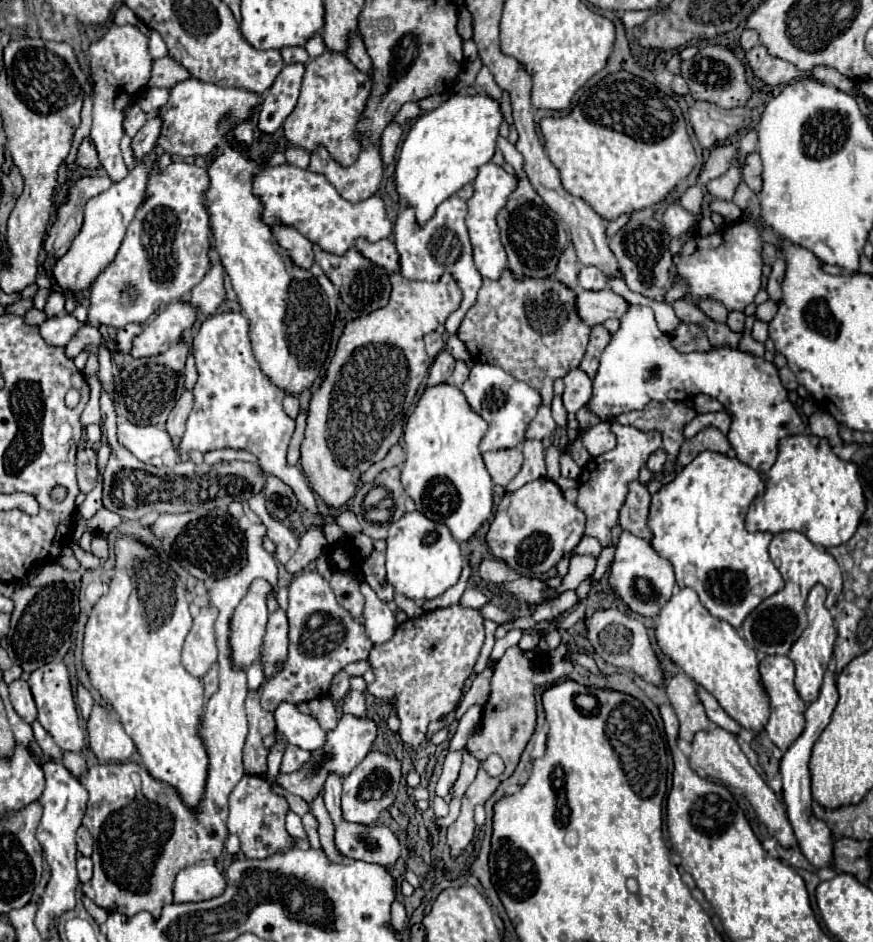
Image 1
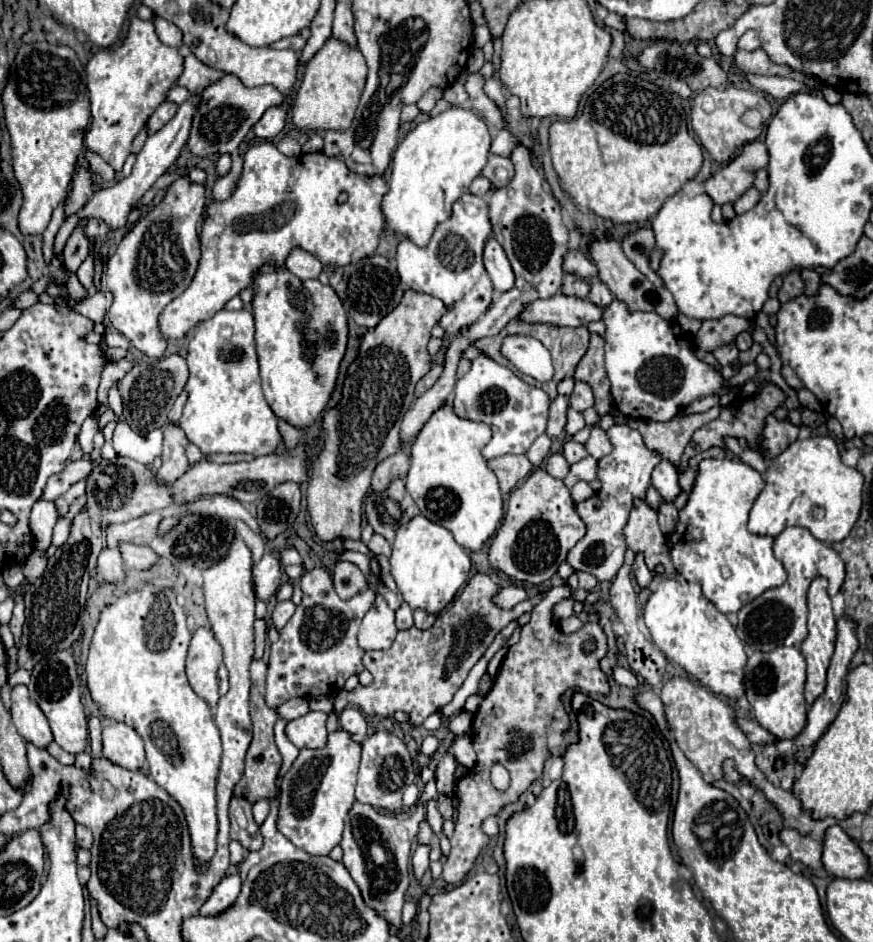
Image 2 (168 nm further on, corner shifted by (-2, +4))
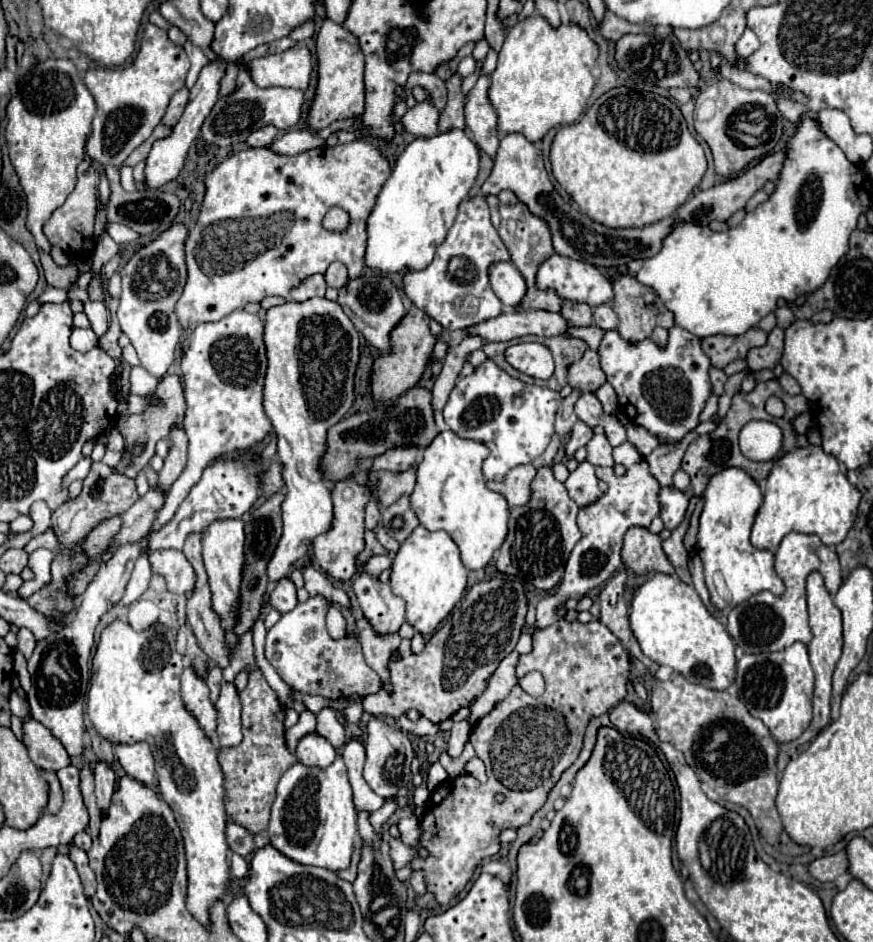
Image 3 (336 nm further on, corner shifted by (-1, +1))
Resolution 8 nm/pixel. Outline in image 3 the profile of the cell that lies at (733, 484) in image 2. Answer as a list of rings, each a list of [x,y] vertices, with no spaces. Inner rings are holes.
[[[728,467],[708,481],[702,497],[704,509],[698,519],[700,529],[696,537],[696,551],[704,565],[704,581],[710,591],[712,605],[722,611],[734,609],[760,591],[782,595],[784,583],[774,571],[774,553],[768,549],[756,549],[750,543],[750,529],[762,505],[762,491],[758,483],[746,471]]]

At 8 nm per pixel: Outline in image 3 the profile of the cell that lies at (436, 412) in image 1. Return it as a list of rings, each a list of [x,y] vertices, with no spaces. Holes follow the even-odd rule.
[[[440,431],[424,449],[424,457],[416,467],[418,479],[410,495],[410,505],[428,531],[446,531],[460,547],[462,561],[468,569],[482,569],[490,563],[494,551],[502,545],[508,533],[508,503],[486,487],[482,461],[488,447],[474,439],[464,439],[454,431]]]

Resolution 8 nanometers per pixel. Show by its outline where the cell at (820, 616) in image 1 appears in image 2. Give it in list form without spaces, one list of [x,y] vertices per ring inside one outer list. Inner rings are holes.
[[[823,576],[813,578],[813,582],[811,582],[809,590],[807,590],[807,606],[809,606],[809,624],[807,624],[809,634],[807,634],[805,642],[801,644],[801,652],[803,652],[805,660],[807,660],[805,700],[807,700],[807,704],[813,704],[825,692],[825,674],[827,674],[829,660],[831,660],[833,648],[835,648],[835,638],[837,638],[831,598],[827,594],[827,578],[823,578]]]

